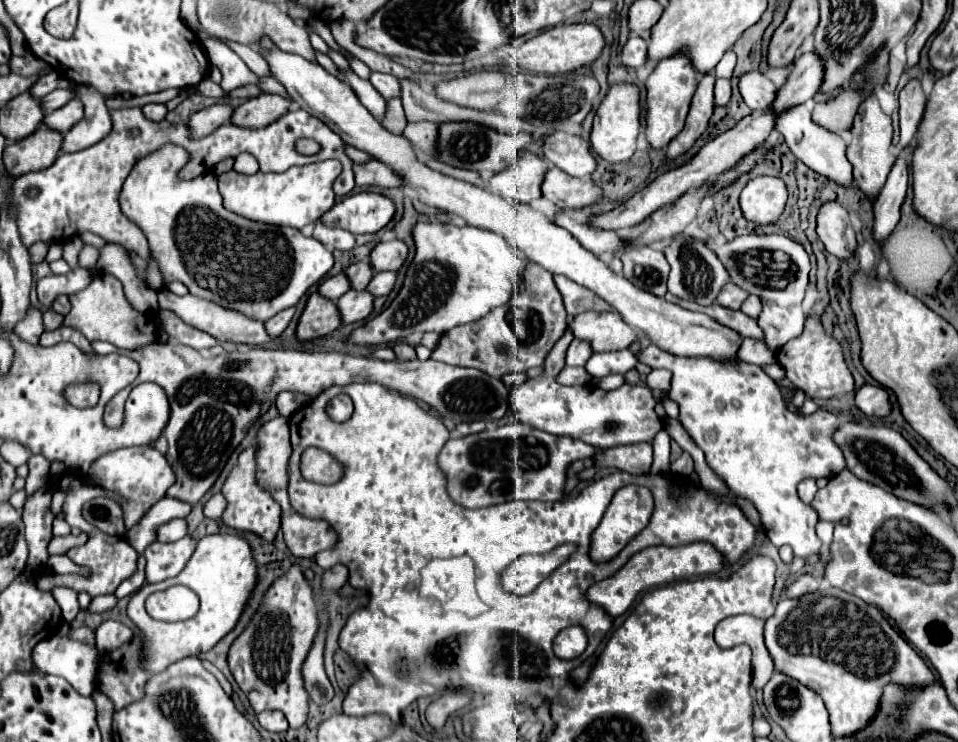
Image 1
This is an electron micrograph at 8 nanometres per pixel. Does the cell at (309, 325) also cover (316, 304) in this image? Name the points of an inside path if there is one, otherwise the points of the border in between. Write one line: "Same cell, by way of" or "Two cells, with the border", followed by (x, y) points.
Same cell, by way of (308, 314)

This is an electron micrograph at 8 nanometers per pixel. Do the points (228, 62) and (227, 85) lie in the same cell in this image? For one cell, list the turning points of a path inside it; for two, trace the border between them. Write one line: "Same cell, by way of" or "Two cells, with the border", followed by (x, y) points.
Same cell, by way of (226, 74)

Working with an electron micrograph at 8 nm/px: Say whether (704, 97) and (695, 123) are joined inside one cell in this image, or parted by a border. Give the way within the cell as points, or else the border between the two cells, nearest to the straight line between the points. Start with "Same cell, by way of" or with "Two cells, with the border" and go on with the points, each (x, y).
Same cell, by way of (696, 108)

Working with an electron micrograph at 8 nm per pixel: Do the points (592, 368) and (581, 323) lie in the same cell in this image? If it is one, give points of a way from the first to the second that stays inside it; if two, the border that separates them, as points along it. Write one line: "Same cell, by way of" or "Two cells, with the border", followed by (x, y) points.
Two cells, with the border (593, 353), (632, 348)

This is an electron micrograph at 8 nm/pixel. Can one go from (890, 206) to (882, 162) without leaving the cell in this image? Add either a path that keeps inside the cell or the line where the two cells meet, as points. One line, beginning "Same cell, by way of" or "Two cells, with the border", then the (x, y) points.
Two cells, with the border (872, 202), (876, 201), (876, 198), (880, 195), (888, 179), (888, 174), (890, 174), (893, 165), (898, 159)

